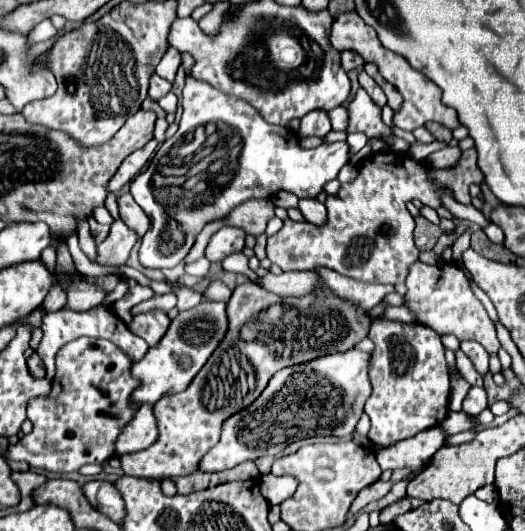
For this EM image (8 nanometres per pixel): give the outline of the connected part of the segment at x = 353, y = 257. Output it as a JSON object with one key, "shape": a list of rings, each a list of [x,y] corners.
{"shape":[[[474,148],[462,152],[462,158],[454,168],[444,170],[434,170],[424,162],[414,160],[406,152],[372,154],[370,160],[360,162],[360,176],[354,182],[342,184],[336,194],[330,194],[326,198],[328,220],[324,226],[294,222],[286,218],[282,230],[267,238],[267,257],[284,272],[328,266],[362,282],[404,283],[410,266],[418,261],[420,253],[413,236],[415,220],[409,213],[406,202],[412,198],[422,198],[424,204],[438,208],[440,200],[432,186],[438,182],[452,186],[454,198],[458,202],[470,204],[468,186],[472,182],[480,184],[482,178],[484,176],[476,164]]]}

